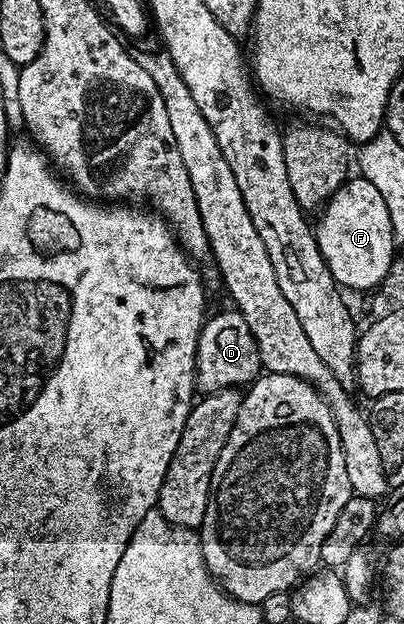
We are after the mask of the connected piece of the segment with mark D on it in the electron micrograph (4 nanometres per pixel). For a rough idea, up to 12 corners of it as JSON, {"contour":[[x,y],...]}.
{"contour":[[236,309],[210,314],[195,383],[208,393],[262,374],[256,339]]}

